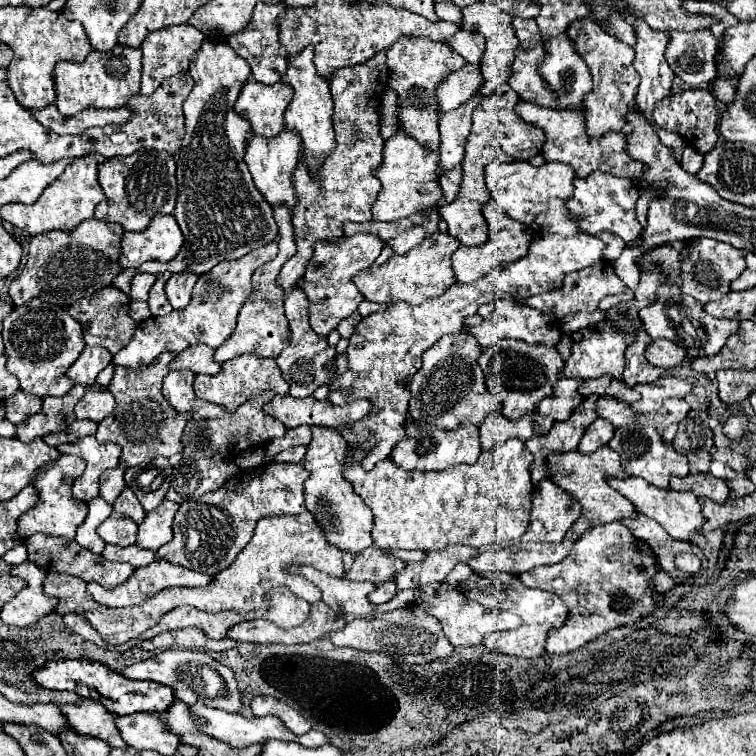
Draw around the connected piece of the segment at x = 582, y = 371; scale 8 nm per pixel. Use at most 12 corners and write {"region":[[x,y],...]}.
{"region":[[606,322],[572,334],[564,376],[622,378],[630,338]]}

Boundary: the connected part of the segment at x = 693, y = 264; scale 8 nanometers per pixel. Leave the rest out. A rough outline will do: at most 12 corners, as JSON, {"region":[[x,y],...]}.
{"region":[[694,238],[682,258],[682,292],[706,304],[730,292],[744,252]]}

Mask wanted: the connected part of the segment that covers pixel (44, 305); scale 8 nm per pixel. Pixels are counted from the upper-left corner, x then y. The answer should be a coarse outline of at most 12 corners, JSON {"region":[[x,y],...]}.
{"region":[[40,298],[4,320],[6,370],[62,396],[82,326]]}

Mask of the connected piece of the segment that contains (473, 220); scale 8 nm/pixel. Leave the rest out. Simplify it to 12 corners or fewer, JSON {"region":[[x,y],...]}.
{"region":[[496,106],[474,110],[454,202],[440,206],[462,246],[486,242],[484,168],[500,148]]}

